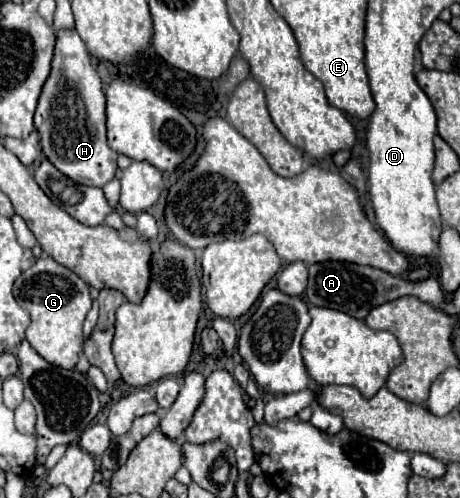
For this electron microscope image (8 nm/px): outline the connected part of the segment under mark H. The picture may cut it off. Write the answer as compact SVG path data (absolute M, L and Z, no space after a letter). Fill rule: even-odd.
M60 31L52 73L42 89L34 125L40 131L44 155L50 163L80 185L102 187L116 173L116 151L106 141L106 97L98 73L90 65L90 55L76 31Z

